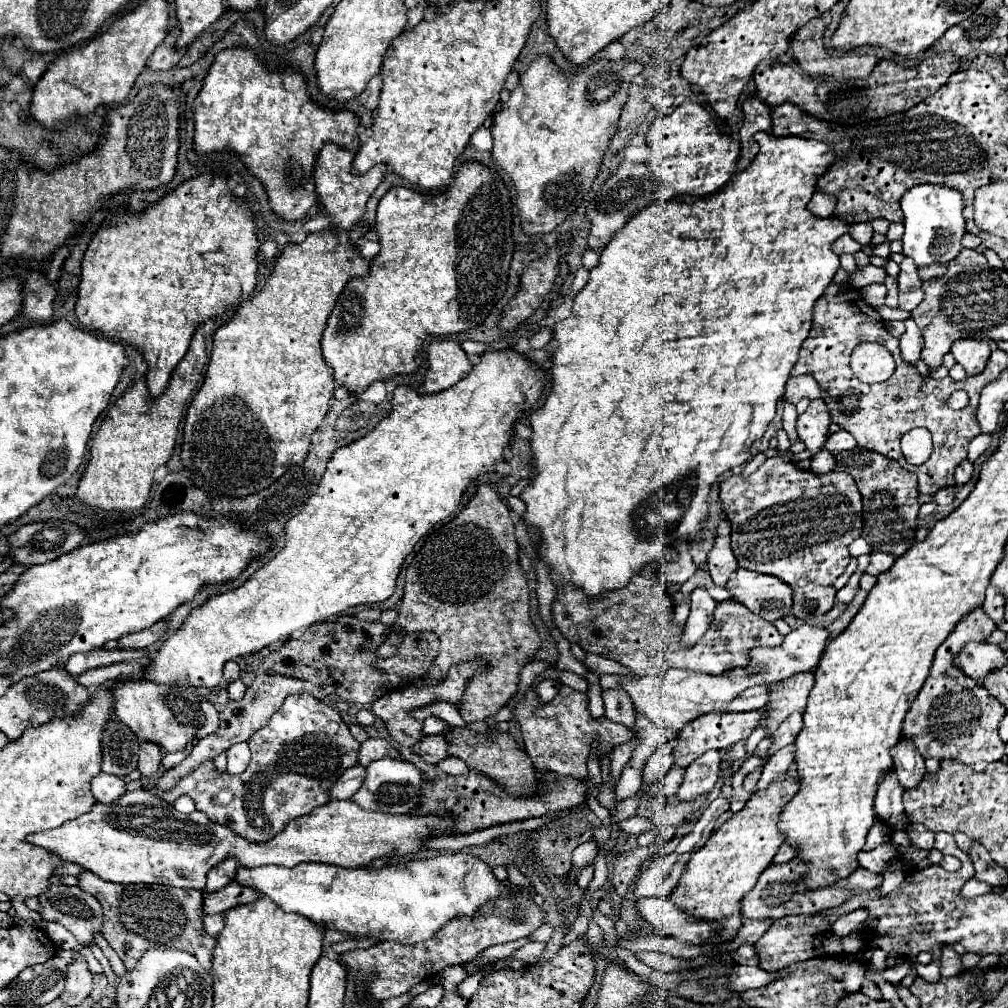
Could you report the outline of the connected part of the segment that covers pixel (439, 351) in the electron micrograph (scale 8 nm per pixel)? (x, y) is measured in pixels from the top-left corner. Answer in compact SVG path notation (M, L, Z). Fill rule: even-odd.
M433 340L427 346L429 370L425 374L425 390L441 392L445 386L453 386L457 380L471 372L471 362L459 342L455 340Z

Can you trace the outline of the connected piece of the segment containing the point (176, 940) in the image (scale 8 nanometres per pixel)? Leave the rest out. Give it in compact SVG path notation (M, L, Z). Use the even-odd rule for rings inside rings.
M81 872L77 876L79 888L93 894L103 908L105 922L101 924L101 934L109 946L123 960L127 970L133 970L137 960L145 950L151 948L177 948L193 954L205 970L211 968L215 938L203 932L203 896L199 890L183 890L171 886L149 886L149 884L115 884L97 878L91 872Z

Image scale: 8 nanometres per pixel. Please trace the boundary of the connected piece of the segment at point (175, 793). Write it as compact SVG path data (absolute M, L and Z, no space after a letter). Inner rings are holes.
M303 690L283 702L267 726L251 736L249 746L251 764L243 774L231 776L229 772L217 772L213 760L209 760L197 766L193 774L181 778L169 794L159 796L173 804L179 796L187 794L195 802L195 808L207 814L211 822L231 828L249 842L267 842L285 830L293 818L311 814L317 806L329 804L333 782L337 782L347 768L357 764L361 744L351 736L349 726L335 708Z

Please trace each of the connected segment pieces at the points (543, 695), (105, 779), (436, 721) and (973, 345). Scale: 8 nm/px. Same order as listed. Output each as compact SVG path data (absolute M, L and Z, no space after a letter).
M543 680L539 686L537 686L537 692L539 692L539 698L543 702L549 702L549 698L553 698L557 692L559 692L559 682L557 680Z
M105 772L97 774L91 782L91 792L97 802L113 802L125 792L125 782L117 776L109 776Z
M432 715L425 720L423 730L427 735L436 735L447 733L452 727L446 721Z
M959 338L951 346L951 354L967 370L967 374L981 374L989 360L989 354L991 354L989 344L991 344L989 340Z

